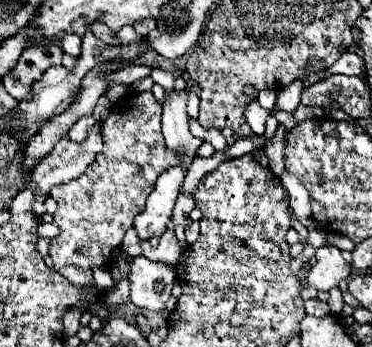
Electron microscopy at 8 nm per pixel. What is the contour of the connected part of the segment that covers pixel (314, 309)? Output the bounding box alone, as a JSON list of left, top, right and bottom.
[304,299,328,317]

